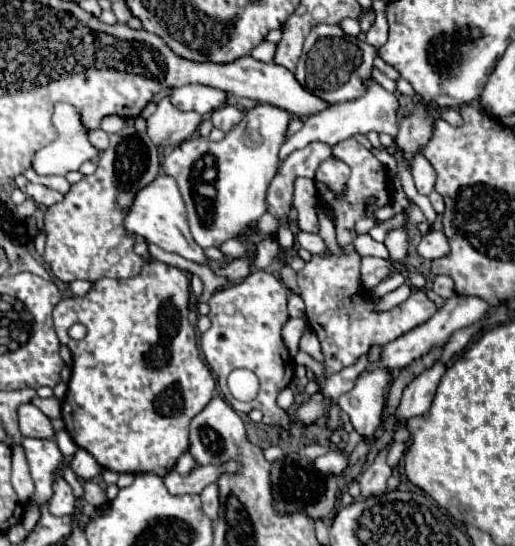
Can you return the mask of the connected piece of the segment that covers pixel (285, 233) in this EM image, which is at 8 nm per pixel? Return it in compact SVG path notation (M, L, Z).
M279 228L277 230L277 240L281 244L283 250L291 250L295 246L295 236L291 230L285 230L285 228Z

